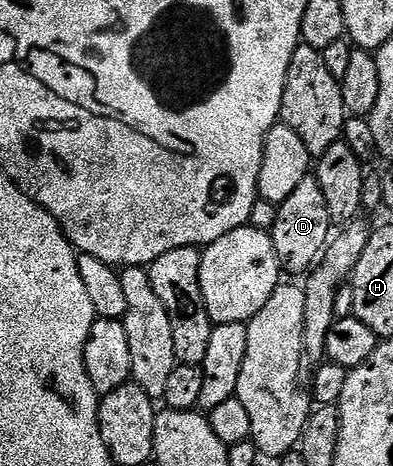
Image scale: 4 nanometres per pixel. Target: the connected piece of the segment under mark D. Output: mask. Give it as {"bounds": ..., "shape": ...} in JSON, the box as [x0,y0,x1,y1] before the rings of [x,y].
{"bounds":[271,176,331,274],"shape":[[[316,176],[305,177],[303,183],[299,183],[299,187],[291,191],[291,195],[287,195],[285,202],[277,206],[277,213],[271,236],[275,243],[275,255],[279,259],[282,270],[286,274],[308,274],[331,240],[327,199],[323,199],[323,187],[317,182]]]}

